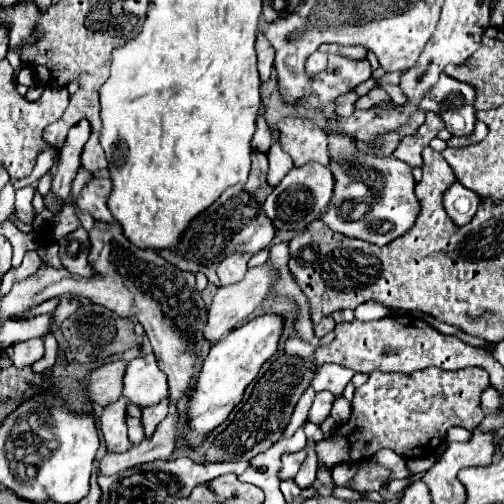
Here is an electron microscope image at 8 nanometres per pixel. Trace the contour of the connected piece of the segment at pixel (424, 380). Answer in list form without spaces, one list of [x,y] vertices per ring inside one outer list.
[[[425,368],[411,374],[375,370],[369,374],[369,380],[355,390],[349,420],[339,425],[331,438],[317,442],[319,466],[333,470],[337,464],[371,458],[383,448],[403,458],[431,456],[451,426],[467,430],[479,426],[485,416],[479,402],[487,386],[489,374],[483,368],[465,368],[459,372]]]

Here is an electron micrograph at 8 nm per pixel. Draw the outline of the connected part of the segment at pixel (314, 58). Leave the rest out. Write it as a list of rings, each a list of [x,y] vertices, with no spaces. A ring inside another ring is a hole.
[[[313,52],[307,62],[305,62],[305,72],[311,76],[311,74],[317,74],[321,70],[325,70],[325,64],[327,64],[327,54],[323,52]]]

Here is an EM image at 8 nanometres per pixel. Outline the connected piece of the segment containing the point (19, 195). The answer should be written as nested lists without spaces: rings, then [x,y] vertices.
[[[25,186],[25,188],[19,188],[15,192],[15,214],[25,224],[31,224],[33,222],[33,210],[31,210],[33,192],[35,192],[33,186]]]

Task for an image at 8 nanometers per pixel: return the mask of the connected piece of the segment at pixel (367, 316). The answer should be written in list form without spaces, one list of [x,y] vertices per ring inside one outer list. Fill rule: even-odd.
[[[363,302],[359,304],[359,308],[353,310],[353,314],[357,320],[381,320],[381,318],[393,316],[395,312],[379,302]]]

